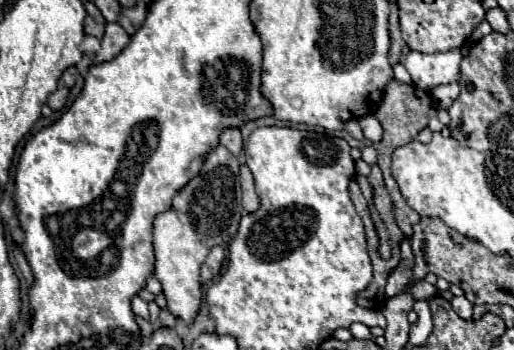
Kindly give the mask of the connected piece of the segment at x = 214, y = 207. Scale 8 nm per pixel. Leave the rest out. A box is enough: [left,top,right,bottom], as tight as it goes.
[155,145,241,325]

